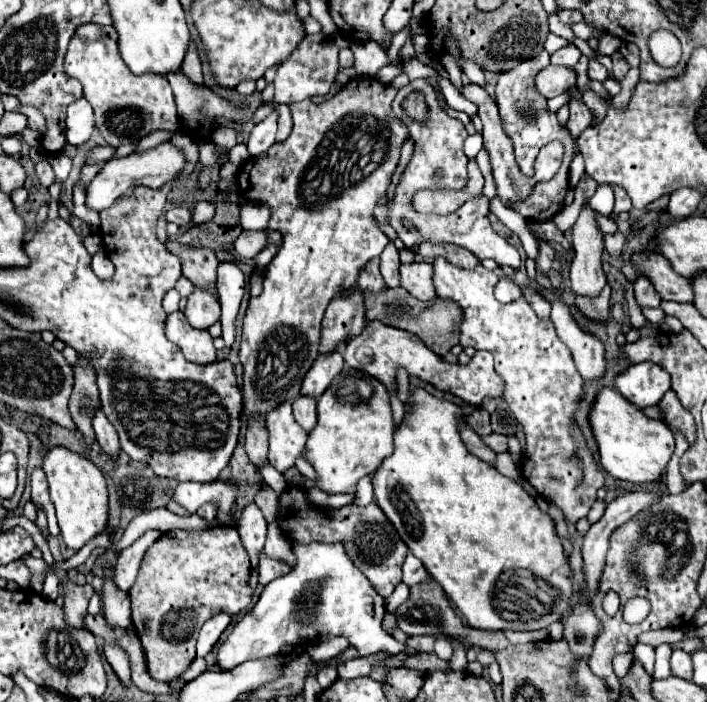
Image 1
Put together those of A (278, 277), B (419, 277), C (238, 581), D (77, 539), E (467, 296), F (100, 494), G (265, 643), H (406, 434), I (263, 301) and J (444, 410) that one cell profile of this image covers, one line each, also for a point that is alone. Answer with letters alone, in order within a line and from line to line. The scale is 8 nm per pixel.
A I
B
C
D F
E
G
H J

